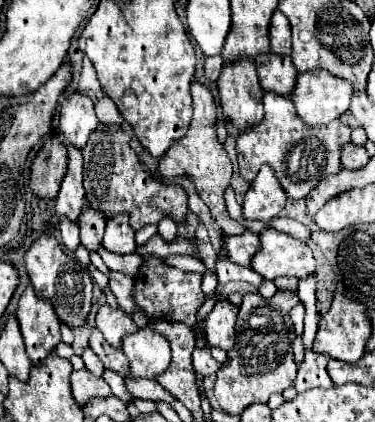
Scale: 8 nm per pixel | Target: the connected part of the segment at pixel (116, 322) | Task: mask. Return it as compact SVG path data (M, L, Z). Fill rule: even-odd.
M103 304L97 310L95 324L103 332L105 340L111 346L121 346L121 340L129 332L135 332L137 330L137 324L131 320L131 316L127 316L127 312L123 312L119 306L117 308L111 308L109 304Z

